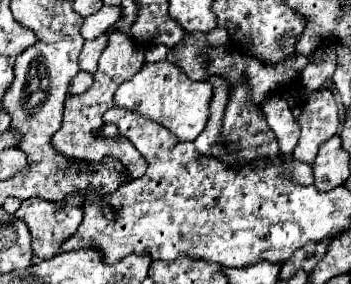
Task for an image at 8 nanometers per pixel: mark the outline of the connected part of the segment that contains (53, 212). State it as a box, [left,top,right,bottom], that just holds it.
[16,198,82,260]

